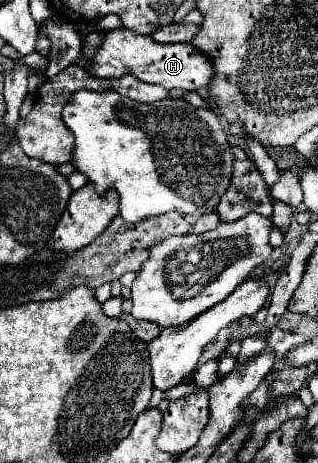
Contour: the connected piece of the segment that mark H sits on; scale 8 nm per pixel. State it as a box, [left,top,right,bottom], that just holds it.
[86,27,214,91]

